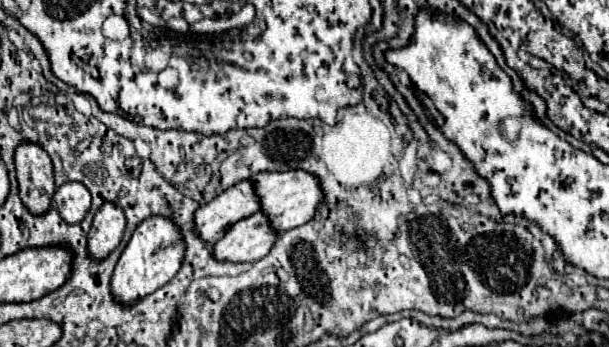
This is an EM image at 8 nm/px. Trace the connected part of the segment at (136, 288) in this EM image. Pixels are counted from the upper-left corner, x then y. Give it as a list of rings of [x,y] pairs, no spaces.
[[[166,217],[146,219],[134,231],[132,239],[122,251],[122,257],[112,273],[110,279],[112,299],[120,305],[132,305],[138,299],[154,293],[166,281],[170,281],[174,273],[178,273],[178,265],[182,265],[182,253],[184,253],[184,241],[178,227],[172,221],[166,221]]]

